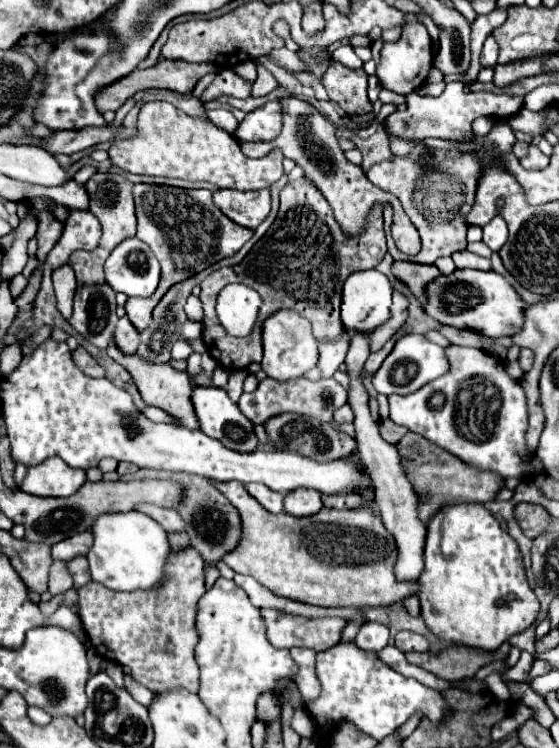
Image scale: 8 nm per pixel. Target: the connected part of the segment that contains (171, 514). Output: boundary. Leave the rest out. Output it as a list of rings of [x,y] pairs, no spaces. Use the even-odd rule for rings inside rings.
[[[140,505],[140,511],[158,521],[168,533],[184,533],[184,519],[176,509],[162,509],[156,505]]]

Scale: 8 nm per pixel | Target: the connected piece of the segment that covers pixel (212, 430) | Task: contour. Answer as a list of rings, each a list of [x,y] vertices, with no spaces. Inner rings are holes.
[[[192,387],[192,403],[194,411],[200,423],[200,431],[204,431],[208,437],[218,439],[222,445],[230,447],[232,451],[254,451],[258,445],[258,439],[254,435],[254,425],[250,419],[242,415],[238,405],[234,405],[228,397],[228,393],[222,387]]]

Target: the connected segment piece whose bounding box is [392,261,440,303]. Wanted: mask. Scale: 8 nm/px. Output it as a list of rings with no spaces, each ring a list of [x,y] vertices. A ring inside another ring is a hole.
[[[395,261],[392,265],[392,273],[398,279],[402,279],[422,303],[428,301],[426,285],[434,281],[436,277],[440,277],[440,269],[436,265],[422,265],[422,263],[405,261]]]

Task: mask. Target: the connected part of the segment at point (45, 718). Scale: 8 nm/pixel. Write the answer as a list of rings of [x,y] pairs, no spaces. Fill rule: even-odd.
[[[30,707],[28,715],[30,715],[30,721],[36,725],[48,725],[52,721],[52,717],[46,711],[42,711],[40,707]]]

